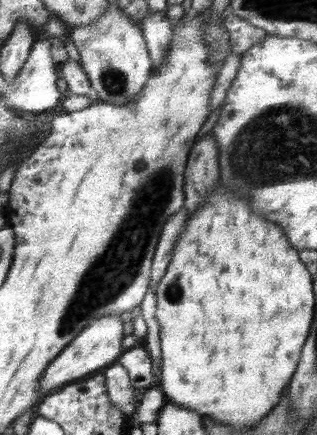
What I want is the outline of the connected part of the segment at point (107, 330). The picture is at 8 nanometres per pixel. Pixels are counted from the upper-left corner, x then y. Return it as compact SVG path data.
M107 316L87 325L69 345L51 361L46 374L42 376L43 394L49 394L57 388L73 382L73 380L85 379L85 376L92 376L95 370L107 366L121 354L123 342L123 324L119 320L121 316Z

